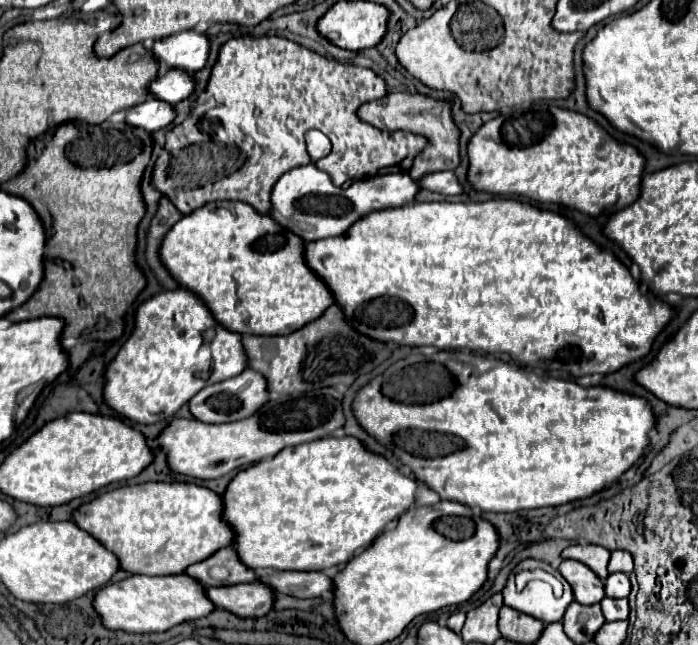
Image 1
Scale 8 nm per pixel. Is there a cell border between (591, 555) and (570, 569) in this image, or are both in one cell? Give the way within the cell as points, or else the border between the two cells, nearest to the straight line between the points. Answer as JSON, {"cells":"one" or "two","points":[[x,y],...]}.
{"cells":"two","points":[[562,560],[578,560],[579,562],[586,564],[602,581],[604,581]]}

